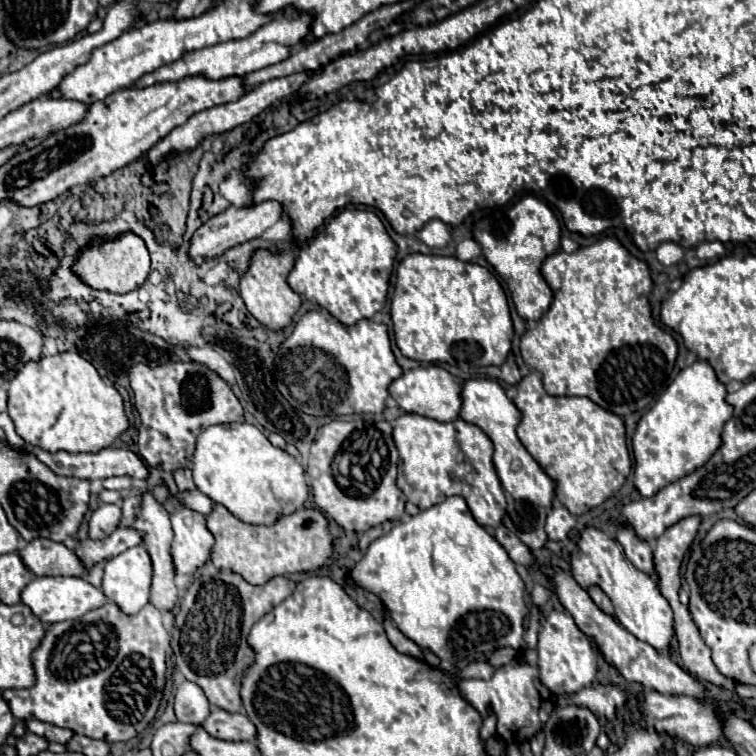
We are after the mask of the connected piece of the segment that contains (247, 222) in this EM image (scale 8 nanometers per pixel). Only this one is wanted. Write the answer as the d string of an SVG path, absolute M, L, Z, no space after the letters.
M267 200L261 204L245 204L245 206L229 206L225 212L217 214L209 222L205 222L191 240L191 258L209 258L209 256L219 256L227 248L233 248L237 244L243 244L251 238L261 236L267 228L271 228L277 220L285 216L285 210L279 202Z

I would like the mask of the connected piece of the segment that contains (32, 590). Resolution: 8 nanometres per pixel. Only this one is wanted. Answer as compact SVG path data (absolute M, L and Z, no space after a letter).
M43 576L43 578L33 578L25 590L21 592L21 602L31 608L31 612L43 622L43 624L55 624L63 620L77 620L85 612L99 608L101 604L107 602L105 594L91 586L85 578L63 578L63 576Z

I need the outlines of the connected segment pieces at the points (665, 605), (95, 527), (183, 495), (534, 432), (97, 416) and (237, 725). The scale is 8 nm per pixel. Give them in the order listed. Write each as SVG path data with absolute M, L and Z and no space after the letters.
M585 528L577 542L577 550L579 554L571 554L571 574L577 584L585 590L589 590L591 586L599 586L611 598L617 612L617 620L631 634L635 634L643 642L649 642L655 650L667 648L673 636L673 610L665 596L659 592L653 576L635 568L627 560L621 544L609 534L605 534L601 528Z
M101 504L89 520L89 536L91 538L101 538L101 536L109 536L109 532L113 532L119 524L121 518L121 508L117 504Z
M177 490L175 498L185 506L185 508L191 508L199 514L209 514L211 508L213 508L213 500L209 500L209 496L205 496L203 492L199 490Z
M531 370L517 384L513 402L521 412L521 422L517 426L521 444L555 482L555 500L573 516L589 512L619 492L625 482L623 476L627 478L631 472L627 442L623 446L625 426L619 416L603 410L589 398L549 396L543 390L537 370Z
M75 352L25 364L9 386L9 416L17 434L47 452L99 452L127 430L121 394L103 382L97 368Z
M211 706L211 714L201 724L213 738L221 740L255 740L257 730L245 714L231 714L223 708Z

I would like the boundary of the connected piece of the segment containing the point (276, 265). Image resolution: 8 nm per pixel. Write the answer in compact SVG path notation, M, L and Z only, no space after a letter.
M259 248L253 252L251 256L251 264L245 270L241 284L239 284L239 294L247 306L247 310L267 328L271 330L281 330L285 326L291 324L293 314L297 312L297 308L301 306L301 298L299 294L295 294L291 290L291 286L287 284L287 274L291 272L295 264L295 258L291 252L271 252L265 248Z

